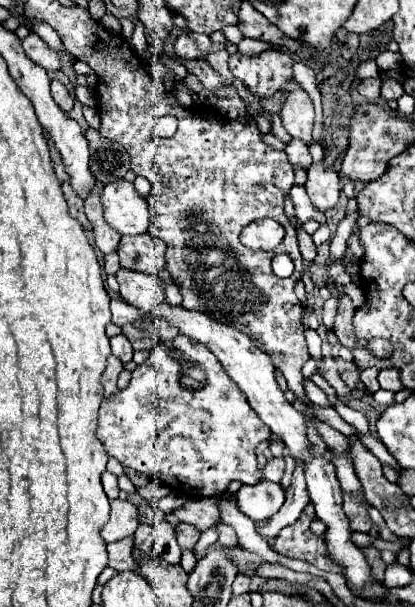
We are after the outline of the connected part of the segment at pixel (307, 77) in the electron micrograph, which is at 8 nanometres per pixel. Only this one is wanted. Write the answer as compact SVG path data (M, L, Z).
M295 62L293 65L293 78L306 90L314 104L314 142L322 144L322 132L324 132L324 126L322 126L323 108L315 73L307 64Z

